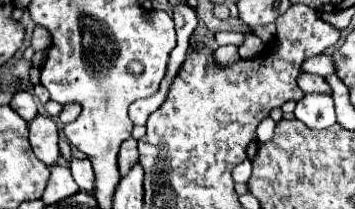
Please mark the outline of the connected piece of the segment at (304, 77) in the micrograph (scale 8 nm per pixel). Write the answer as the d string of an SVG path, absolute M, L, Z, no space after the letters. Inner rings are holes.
M301 73L301 77L297 79L299 81L299 87L305 91L305 93L327 93L331 95L331 87L329 83L319 77L319 75L311 75L311 73Z

